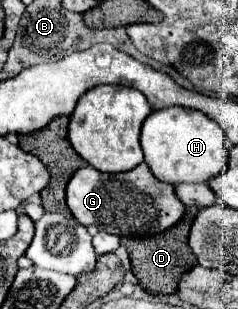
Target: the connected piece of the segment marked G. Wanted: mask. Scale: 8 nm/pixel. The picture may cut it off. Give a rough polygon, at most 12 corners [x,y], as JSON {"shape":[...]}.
{"shape":[[141,162],[79,168],[67,206],[83,226],[147,238],[179,222],[175,188]]}

